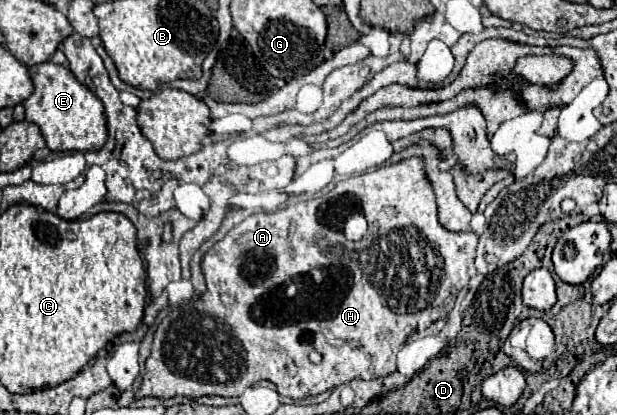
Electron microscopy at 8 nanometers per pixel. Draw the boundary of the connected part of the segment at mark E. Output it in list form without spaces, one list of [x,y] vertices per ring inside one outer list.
[[[42,62],[28,66],[28,72],[34,82],[34,92],[22,102],[26,108],[26,120],[40,126],[48,148],[54,152],[100,150],[106,142],[106,116],[102,102],[62,64]]]

